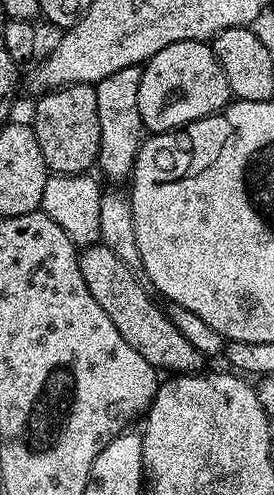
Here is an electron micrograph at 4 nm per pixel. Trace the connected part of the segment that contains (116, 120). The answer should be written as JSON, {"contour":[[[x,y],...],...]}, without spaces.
{"contour":[[[127,67],[118,69],[118,73],[110,73],[102,82],[95,84],[96,96],[98,97],[98,125],[102,129],[100,138],[100,157],[98,171],[101,171],[108,179],[120,183],[129,178],[133,167],[136,166],[136,155],[140,151],[140,144],[146,135],[146,128],[142,117],[138,113],[138,85],[140,84],[140,67]]]}

